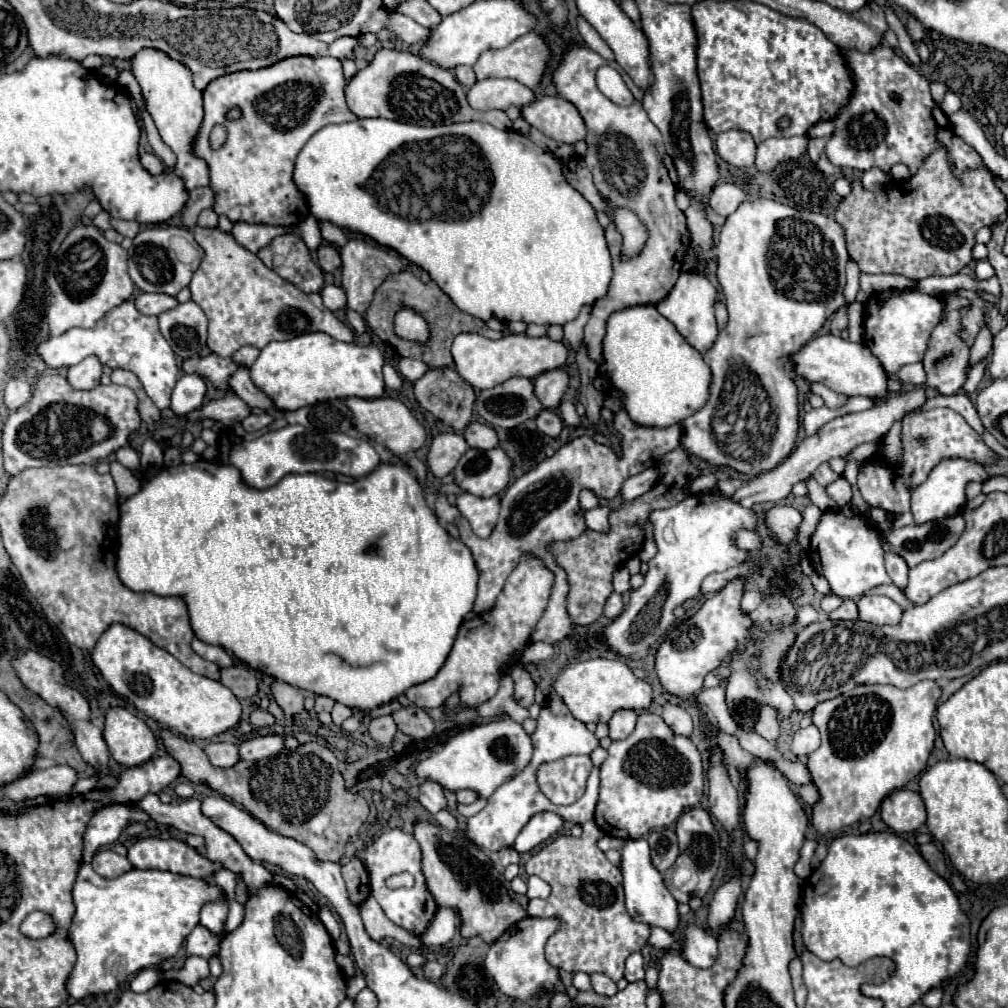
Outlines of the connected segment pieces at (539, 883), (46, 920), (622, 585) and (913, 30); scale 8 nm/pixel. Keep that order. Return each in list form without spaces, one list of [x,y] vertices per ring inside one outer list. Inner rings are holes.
[[[529,876],[529,892],[527,892],[527,896],[529,898],[547,898],[549,894],[551,894],[551,888],[549,888],[549,884],[547,882],[543,882],[541,878],[537,878],[537,876]]]
[[[31,912],[23,922],[21,922],[21,932],[27,938],[47,938],[49,934],[55,932],[55,922],[49,914],[45,912]]]
[[[619,568],[619,570],[615,572],[615,576],[613,576],[613,586],[615,586],[615,592],[617,592],[617,594],[625,594],[625,592],[631,590],[627,568]]]
[[[909,16],[909,20],[907,20],[907,32],[909,32],[909,36],[911,36],[911,40],[915,42],[915,44],[919,44],[921,40],[923,40],[923,26],[921,26],[921,22],[915,18],[915,16]]]

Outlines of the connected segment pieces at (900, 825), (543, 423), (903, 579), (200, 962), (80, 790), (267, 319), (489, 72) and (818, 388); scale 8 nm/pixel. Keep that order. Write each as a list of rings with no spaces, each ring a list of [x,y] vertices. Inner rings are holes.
[[[897,790],[883,800],[881,818],[893,832],[915,832],[925,824],[925,804],[913,790]]]
[[[545,410],[545,412],[541,412],[541,414],[537,416],[537,428],[539,428],[539,432],[543,432],[543,434],[547,434],[547,436],[557,438],[559,432],[561,432],[561,428],[563,428],[563,422],[561,422],[561,418],[557,416],[557,412]]]
[[[879,532],[879,538],[881,538],[883,550],[885,550],[885,568],[887,568],[887,574],[891,576],[893,584],[903,590],[907,586],[907,570],[909,570],[909,566],[907,566],[907,562],[899,554],[893,554],[893,550],[889,550],[887,532]]]
[[[189,956],[185,960],[185,968],[183,970],[169,970],[165,972],[165,980],[177,980],[185,986],[195,986],[199,980],[209,976],[209,962],[201,956]]]
[[[81,776],[81,778],[77,780],[77,786],[73,786],[73,794],[85,794],[85,792],[93,790],[95,782],[97,782],[97,778],[95,778],[95,776],[91,776],[91,778]]]
[[[195,226],[193,230],[195,240],[205,250],[205,256],[193,274],[193,300],[203,308],[207,320],[209,320],[209,340],[207,346],[211,352],[215,352],[221,358],[229,358],[233,352],[237,352],[241,346],[255,346],[265,348],[269,342],[281,342],[289,340],[301,334],[311,332],[325,332],[333,336],[335,340],[353,342],[353,330],[347,328],[329,308],[323,306],[319,294],[305,294],[303,290],[295,288],[291,282],[285,282],[281,276],[277,276],[271,268],[267,268],[257,254],[245,250],[235,242],[235,238],[227,232],[221,232],[219,228],[201,228]]]
[[[529,32],[529,34],[523,34],[521,38],[513,40],[509,46],[505,46],[501,50],[483,52],[473,68],[475,68],[475,74],[477,74],[479,80],[485,80],[485,78],[511,78],[511,80],[517,80],[517,82],[525,84],[527,88],[535,88],[539,84],[543,72],[545,72],[547,60],[549,60],[547,44],[543,42],[541,36],[537,36],[535,32]]]
[[[811,384],[811,392],[817,394],[817,396],[821,396],[821,398],[825,400],[825,406],[829,406],[829,408],[839,408],[839,406],[843,406],[845,400],[847,400],[845,394],[837,394],[837,392],[829,390],[829,388],[823,386],[823,384]]]

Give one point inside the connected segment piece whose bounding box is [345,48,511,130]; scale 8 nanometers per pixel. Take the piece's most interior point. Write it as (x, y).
(399, 85)

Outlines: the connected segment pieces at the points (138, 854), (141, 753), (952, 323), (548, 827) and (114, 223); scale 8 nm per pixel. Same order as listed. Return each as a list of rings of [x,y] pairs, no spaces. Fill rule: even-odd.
[[[141,838],[131,844],[127,852],[127,860],[133,864],[133,868],[169,870],[173,874],[191,876],[191,878],[207,878],[221,868],[209,862],[195,848],[175,838],[171,840]]]
[[[109,708],[105,720],[105,742],[111,756],[127,766],[139,766],[157,752],[157,738],[143,718],[131,714],[127,708]]]
[[[943,294],[941,302],[943,302],[945,318],[933,328],[933,334],[931,334],[927,350],[925,350],[925,358],[923,358],[925,374],[927,374],[925,384],[935,388],[943,396],[951,396],[951,394],[957,394],[961,390],[963,382],[967,380],[967,372],[969,372],[971,346],[965,346],[965,340],[959,338],[959,332],[961,332],[961,310],[969,308],[969,300],[959,296],[959,294]]]
[[[541,812],[535,814],[521,830],[521,834],[515,838],[513,848],[521,854],[521,852],[529,852],[531,848],[539,846],[541,842],[545,842],[547,838],[551,838],[559,828],[563,826],[563,820],[553,814],[553,812]]]
[[[111,220],[111,228],[115,228],[121,236],[129,236],[129,238],[133,238],[139,232],[139,224],[127,220]]]

